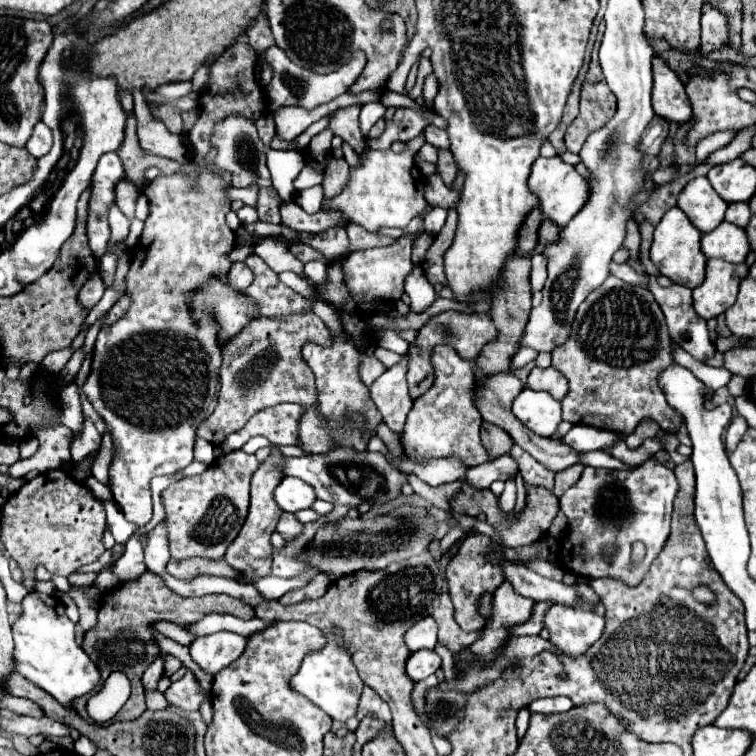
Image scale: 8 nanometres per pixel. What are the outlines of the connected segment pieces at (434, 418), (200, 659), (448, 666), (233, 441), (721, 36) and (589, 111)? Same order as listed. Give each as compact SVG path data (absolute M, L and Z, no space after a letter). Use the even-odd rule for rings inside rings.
M440 344L432 350L432 366L436 372L434 386L428 394L414 402L404 426L406 454L416 458L416 446L422 446L422 456L456 456L468 468L484 464L488 460L488 452L480 442L482 416L474 404L474 364L462 360L452 346Z
M216 632L210 636L200 636L192 642L192 660L208 674L216 674L234 662L246 650L248 636L234 632Z
M438 642L434 648L436 650L437 654L441 657L442 659L442 670L445 675L446 680L450 680L455 676L455 671L454 671L454 659L453 659L453 654L443 645Z
M283 403L254 414L252 422L248 422L242 432L234 432L228 436L222 448L216 448L218 454L226 454L230 450L242 448L252 436L266 436L272 444L278 446L298 446L300 442L299 420L304 413L303 407L293 403Z
M704 4L702 10L702 42L700 52L720 50L728 44L728 22L720 8Z
M598 30L596 44L592 50L592 62L590 70L586 74L586 80L582 84L582 98L580 98L580 114L566 130L566 146L570 152L580 152L586 138L596 130L602 128L612 116L614 116L614 94L608 88L602 68L598 64L598 48L602 40L602 30Z

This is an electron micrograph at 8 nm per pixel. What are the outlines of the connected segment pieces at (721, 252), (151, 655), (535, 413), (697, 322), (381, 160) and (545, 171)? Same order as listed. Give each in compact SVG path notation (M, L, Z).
M722 222L714 232L702 236L702 252L708 258L722 258L732 264L744 262L750 252L746 230L736 224Z
M144 572L138 580L130 580L120 584L116 590L108 590L98 608L98 624L86 632L82 650L90 656L94 664L98 664L98 670L102 674L102 680L110 676L110 672L124 672L128 680L132 682L132 694L128 702L120 708L120 712L114 716L114 720L134 720L146 710L144 702L144 688L142 688L142 674L144 670L158 658L162 656L160 646L154 640L152 626L160 620L174 622L182 628L202 620L206 614L220 612L220 614L232 614L242 620L254 618L254 608L244 604L242 600L236 600L226 594L208 594L202 598L184 598L172 592L164 580L158 574Z
M524 388L516 396L512 412L538 436L554 436L558 424L562 422L560 402L548 392L536 392L530 388Z
M650 276L649 290L666 316L672 340L700 362L710 358L716 350L710 342L706 320L692 306L692 290L678 284L662 288L654 276Z
M418 136L406 142L406 150L396 154L392 150L368 150L362 156L362 166L350 170L346 188L330 200L322 202L324 212L340 212L342 218L336 226L358 224L368 232L378 232L380 228L406 228L414 216L418 216L428 202L424 200L426 176L414 162L416 152L426 142L424 136Z
M540 156L532 166L528 186L540 198L544 218L554 220L558 226L566 226L576 216L576 212L580 212L580 208L586 204L586 200L590 196L588 180L584 180L576 172L576 168L566 164L560 156L552 156L552 158L542 158Z

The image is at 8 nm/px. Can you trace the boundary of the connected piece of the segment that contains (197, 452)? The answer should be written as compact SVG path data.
M202 438L196 440L196 446L194 446L194 458L206 466L212 466L212 462L218 458L218 454L214 452L214 446Z

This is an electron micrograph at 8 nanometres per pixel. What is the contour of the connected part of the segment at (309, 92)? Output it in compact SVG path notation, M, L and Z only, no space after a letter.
M278 46L268 48L266 58L274 68L274 78L264 87L264 98L266 98L266 104L272 112L282 108L282 106L300 106L300 108L312 110L320 104L326 104L326 102L334 100L336 96L344 94L346 90L350 90L350 86L356 82L356 78L362 74L362 70L366 66L364 52L354 52L354 56L348 60L348 64L344 64L342 68L338 68L330 74L316 74L312 70L296 66Z

